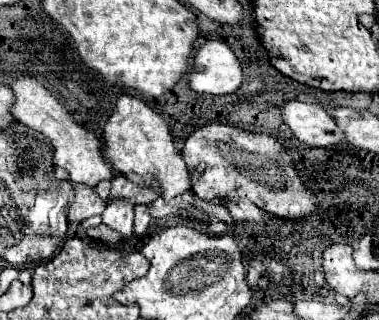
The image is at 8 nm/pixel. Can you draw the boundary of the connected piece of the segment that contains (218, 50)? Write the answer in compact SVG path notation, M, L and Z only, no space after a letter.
M205 42L193 58L189 88L199 94L231 94L241 86L243 72L233 50L225 42Z

